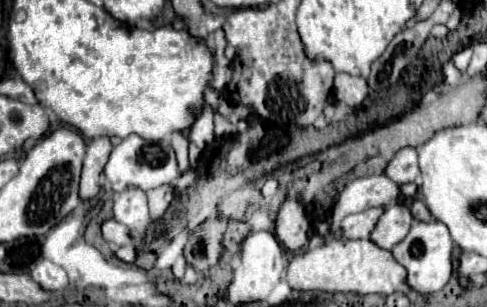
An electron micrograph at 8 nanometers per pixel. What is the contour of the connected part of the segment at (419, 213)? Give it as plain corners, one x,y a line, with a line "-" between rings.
415,198
415,200
411,202
409,210
411,210
411,214
413,214
415,220
421,220
421,222
429,222
429,220
431,220
431,214
429,214
427,206
425,206
419,198

